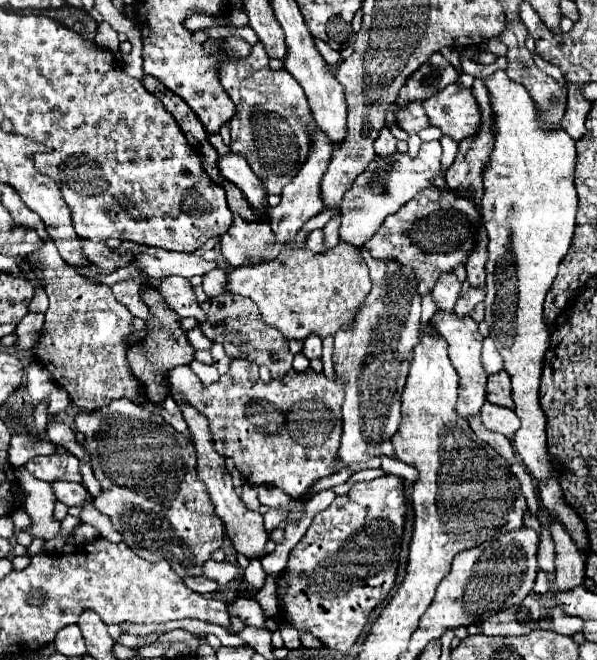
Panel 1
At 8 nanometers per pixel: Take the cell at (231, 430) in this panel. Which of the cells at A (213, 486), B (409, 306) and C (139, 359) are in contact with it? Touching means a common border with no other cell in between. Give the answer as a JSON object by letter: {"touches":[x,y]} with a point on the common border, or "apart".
{"A":{"touches":[207,426]},"B":{"touches":[342,416]},"C":{"touches":[167,376]}}

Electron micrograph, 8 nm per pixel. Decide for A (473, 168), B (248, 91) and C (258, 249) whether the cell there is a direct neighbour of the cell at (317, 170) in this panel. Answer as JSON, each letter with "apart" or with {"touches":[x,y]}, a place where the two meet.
{"A":"apart","B":{"touches":[306,157]},"C":{"touches":[274,235]}}

